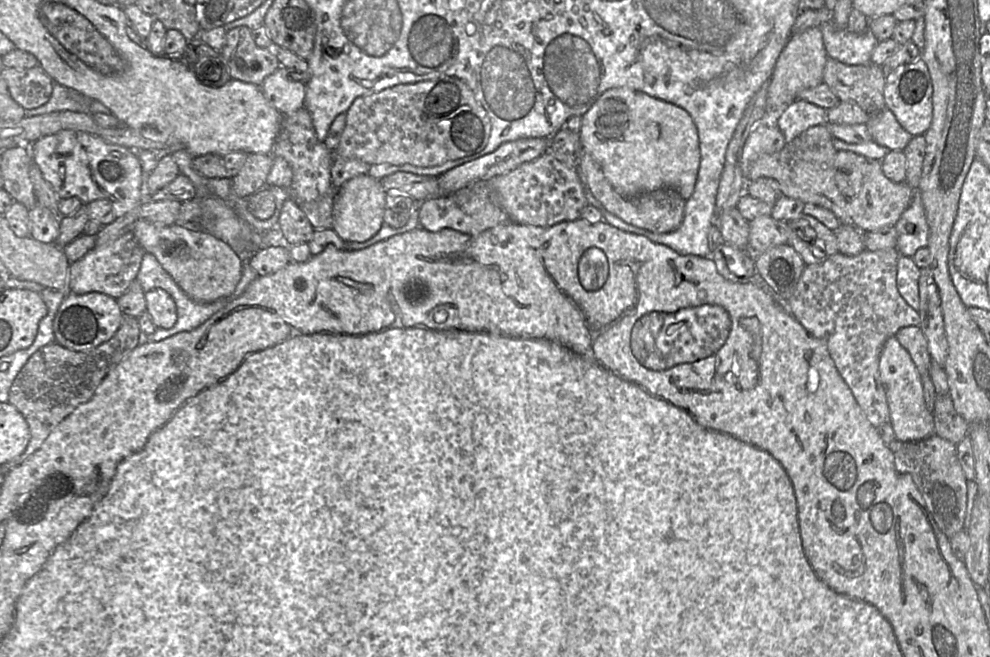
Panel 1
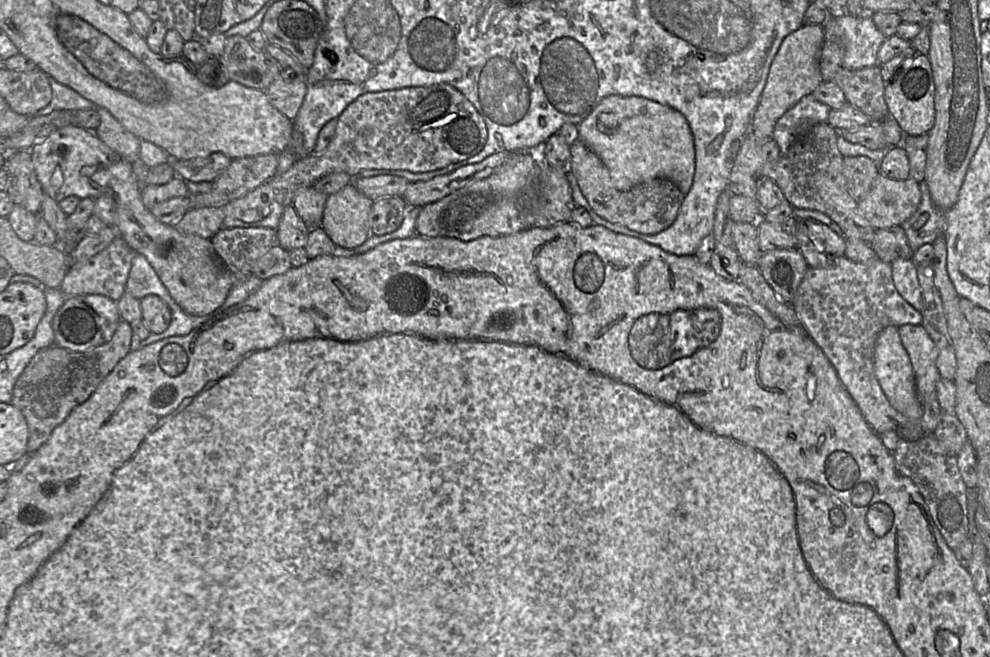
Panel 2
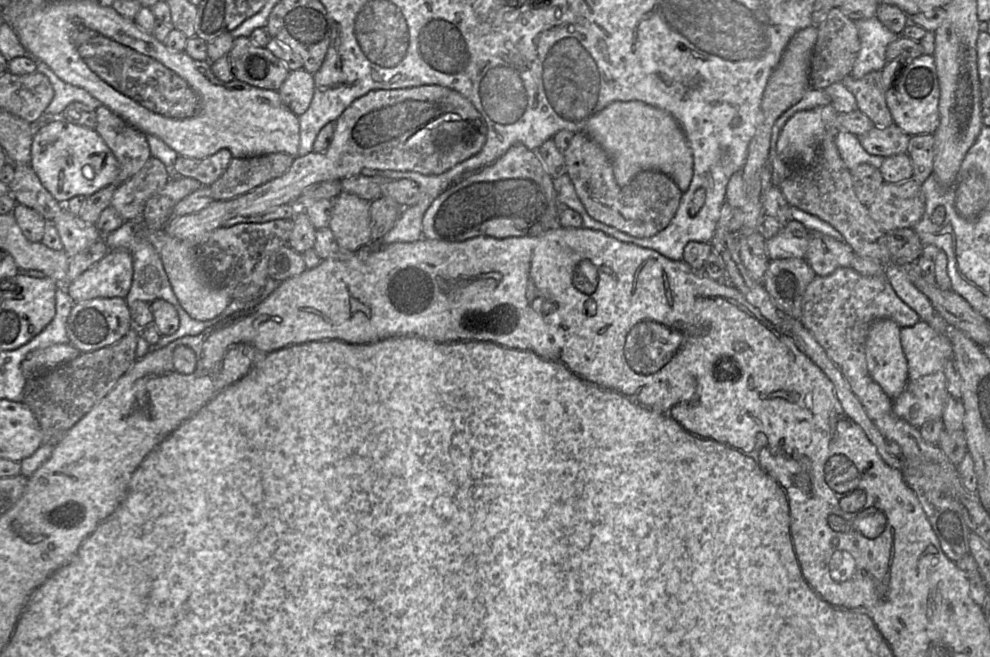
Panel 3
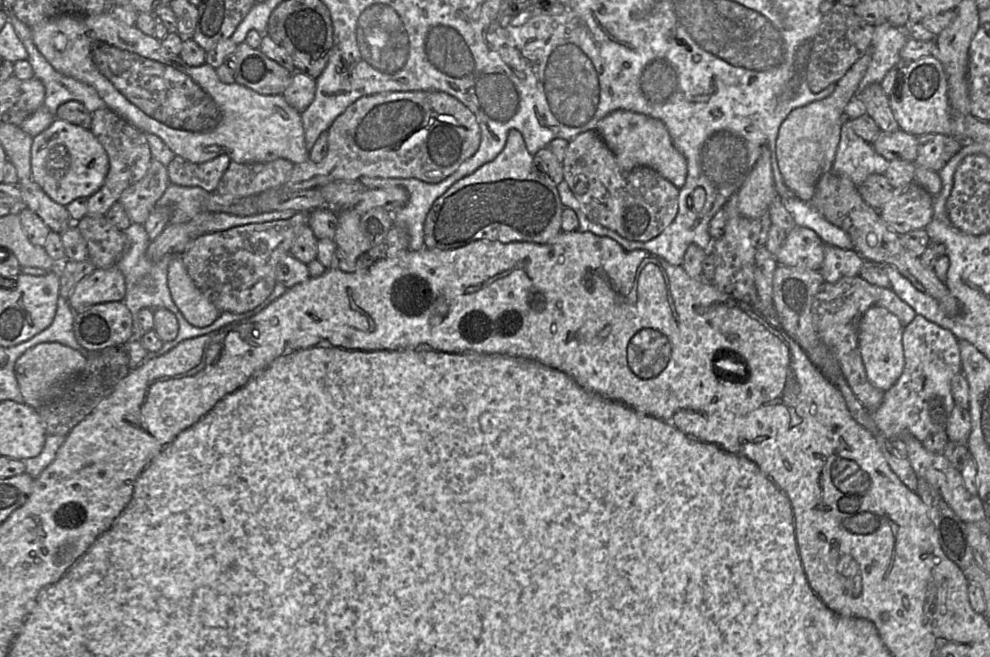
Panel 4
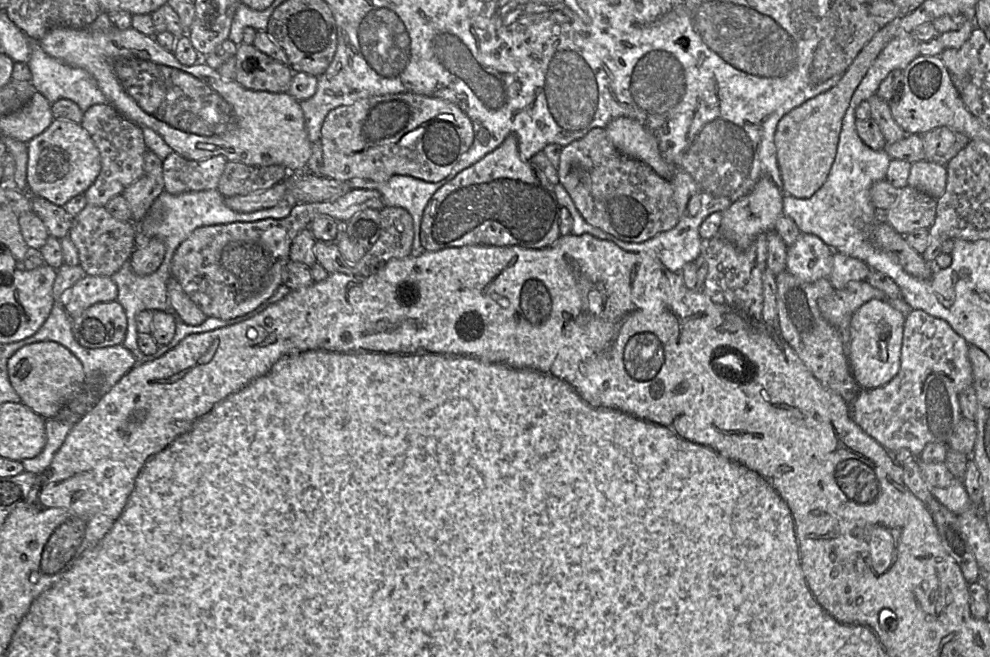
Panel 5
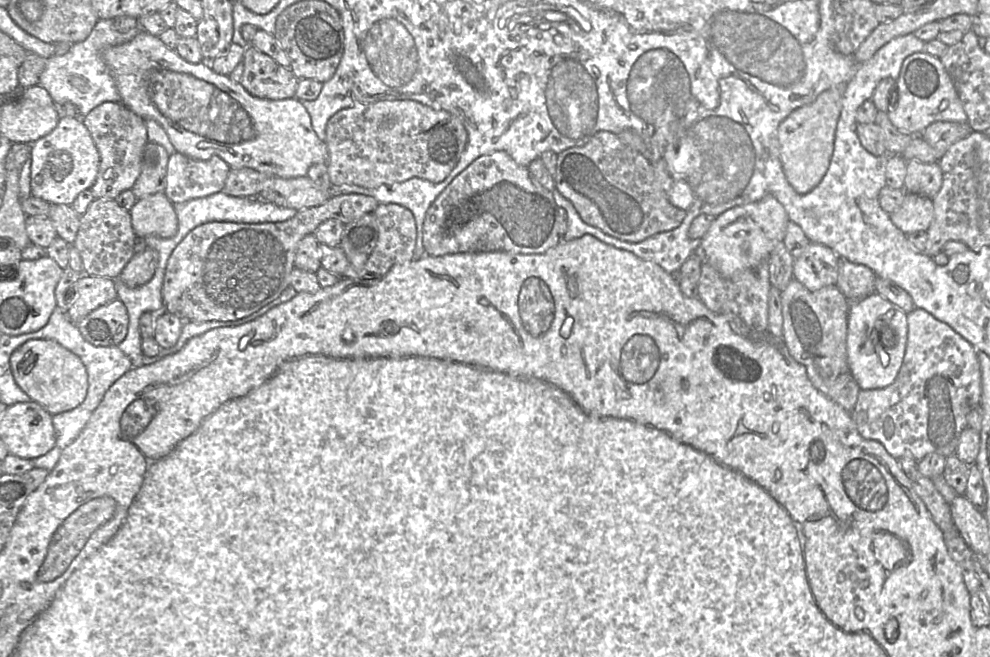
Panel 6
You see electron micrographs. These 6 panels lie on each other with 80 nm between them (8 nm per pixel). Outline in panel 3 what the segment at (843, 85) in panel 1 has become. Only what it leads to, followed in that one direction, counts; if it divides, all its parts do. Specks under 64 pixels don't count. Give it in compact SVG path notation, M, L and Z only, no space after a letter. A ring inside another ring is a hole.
M872 71L861 79L848 75L841 83L853 94L858 110L873 122L874 127L887 128L894 124L886 103L881 71Z

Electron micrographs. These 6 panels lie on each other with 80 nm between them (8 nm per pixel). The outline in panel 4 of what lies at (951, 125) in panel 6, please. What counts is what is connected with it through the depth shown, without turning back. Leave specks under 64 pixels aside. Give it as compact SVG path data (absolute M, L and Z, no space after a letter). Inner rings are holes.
M932 133L919 136L915 165L938 172L962 146L963 143L949 135Z

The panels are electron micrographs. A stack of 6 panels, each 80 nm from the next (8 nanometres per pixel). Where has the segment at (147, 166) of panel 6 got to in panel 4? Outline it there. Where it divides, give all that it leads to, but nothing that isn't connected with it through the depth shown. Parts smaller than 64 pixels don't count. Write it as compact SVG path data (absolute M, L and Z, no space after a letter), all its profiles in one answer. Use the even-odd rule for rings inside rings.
M152 158L145 175L127 187L118 200L131 223L144 225L169 183L167 168Z

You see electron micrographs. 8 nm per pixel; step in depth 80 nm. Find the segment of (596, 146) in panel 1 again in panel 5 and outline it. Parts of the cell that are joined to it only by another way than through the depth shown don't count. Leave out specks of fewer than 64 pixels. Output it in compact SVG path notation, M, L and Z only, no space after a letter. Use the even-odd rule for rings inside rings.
M621 116L613 119L605 130L617 150L644 162L659 176L671 180L676 169L663 159L657 138L641 123Z

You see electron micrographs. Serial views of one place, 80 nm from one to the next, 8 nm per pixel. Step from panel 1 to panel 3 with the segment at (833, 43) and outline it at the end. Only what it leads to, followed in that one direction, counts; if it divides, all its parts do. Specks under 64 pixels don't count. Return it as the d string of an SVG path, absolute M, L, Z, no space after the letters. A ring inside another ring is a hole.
M876 17L854 21L858 30L860 40L860 50L854 62L851 76L855 79L861 79L872 71L881 71L888 63L886 59L887 46L898 39L901 35L896 35L887 29Z

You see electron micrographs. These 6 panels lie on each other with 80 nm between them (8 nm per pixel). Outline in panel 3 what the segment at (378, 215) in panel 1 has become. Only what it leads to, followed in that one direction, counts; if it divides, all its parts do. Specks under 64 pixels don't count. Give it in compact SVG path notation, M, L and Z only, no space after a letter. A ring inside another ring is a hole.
M345 191L333 200L329 229L340 247L354 253L371 242L369 205L369 201Z

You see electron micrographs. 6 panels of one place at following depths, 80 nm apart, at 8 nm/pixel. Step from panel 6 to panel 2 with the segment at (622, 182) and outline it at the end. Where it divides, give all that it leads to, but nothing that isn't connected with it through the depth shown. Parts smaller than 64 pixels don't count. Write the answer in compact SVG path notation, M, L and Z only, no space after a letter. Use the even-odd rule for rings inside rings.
M581 140L570 145L570 153L571 172L591 210L598 216L646 235L658 234L674 223L685 196L673 182L656 178L621 192L613 185L608 168Z

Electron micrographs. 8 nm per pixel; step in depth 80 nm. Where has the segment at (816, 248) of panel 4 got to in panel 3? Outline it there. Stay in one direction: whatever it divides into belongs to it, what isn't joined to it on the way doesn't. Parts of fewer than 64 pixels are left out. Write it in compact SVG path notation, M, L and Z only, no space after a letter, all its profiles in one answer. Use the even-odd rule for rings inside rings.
M788 221L782 232L765 240L767 257L772 260L803 259L809 244L809 231L797 221Z

